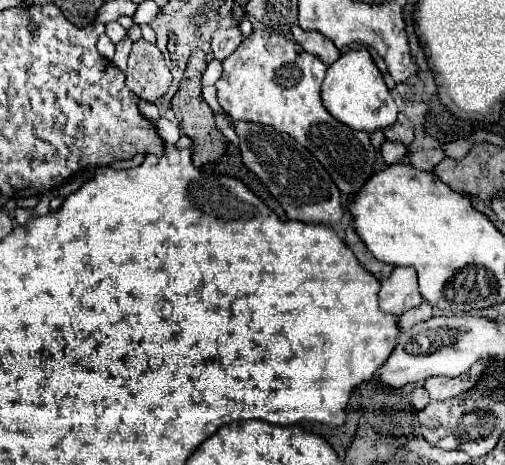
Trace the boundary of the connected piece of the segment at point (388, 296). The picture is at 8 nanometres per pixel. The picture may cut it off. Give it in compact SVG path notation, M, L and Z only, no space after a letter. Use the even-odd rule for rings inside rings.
M398 266L394 272L382 282L380 288L380 310L390 314L404 314L410 308L420 306L422 294L416 282L416 270L408 266Z

